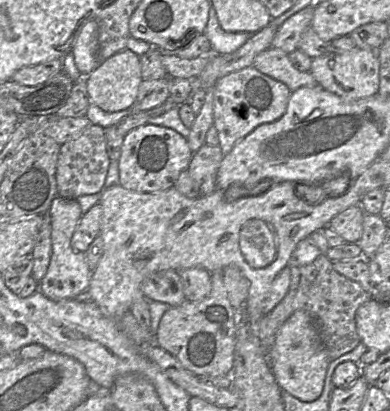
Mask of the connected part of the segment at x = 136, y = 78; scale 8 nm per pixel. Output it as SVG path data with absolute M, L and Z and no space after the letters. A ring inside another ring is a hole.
M125 48L108 59L100 61L99 65L85 77L89 105L96 105L106 112L128 110L136 100L142 81L140 57Z

